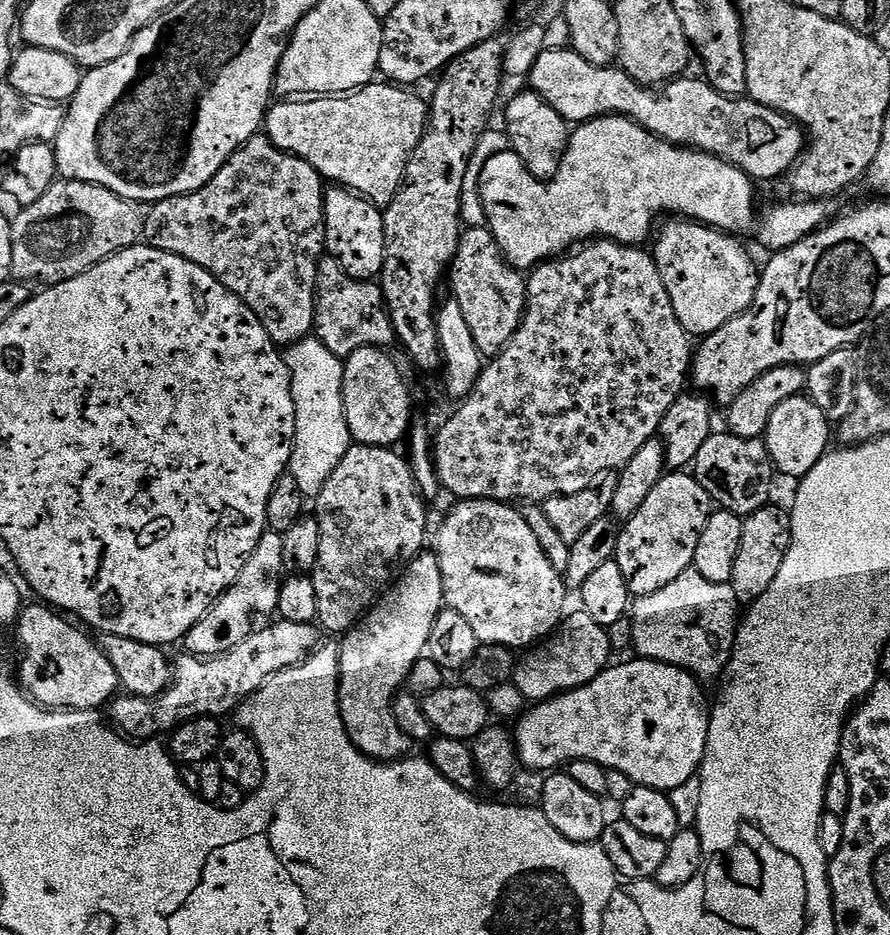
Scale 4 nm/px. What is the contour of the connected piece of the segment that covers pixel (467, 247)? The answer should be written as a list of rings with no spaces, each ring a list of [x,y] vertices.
[[[465,227],[460,233],[456,257],[450,265],[450,280],[452,276],[451,299],[458,302],[462,310],[462,318],[470,326],[470,334],[474,334],[474,342],[478,346],[481,356],[495,358],[510,342],[510,338],[520,329],[524,321],[524,308],[528,304],[528,282],[523,271],[517,270],[508,263],[501,252],[498,242],[494,238],[492,229]]]

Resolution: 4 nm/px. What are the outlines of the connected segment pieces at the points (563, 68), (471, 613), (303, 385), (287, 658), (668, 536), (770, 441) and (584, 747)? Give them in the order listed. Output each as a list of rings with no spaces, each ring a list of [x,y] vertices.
[[[560,48],[547,49],[538,58],[538,62],[534,62],[530,88],[550,106],[554,106],[554,110],[558,110],[558,114],[562,114],[564,120],[573,125],[596,120],[599,116],[624,116],[645,128],[650,134],[654,134],[659,140],[677,144],[679,148],[708,152],[720,160],[730,162],[735,168],[742,169],[754,182],[776,180],[779,176],[780,179],[787,177],[796,167],[796,163],[806,151],[806,132],[796,121],[750,98],[718,94],[718,90],[714,90],[714,86],[710,86],[703,78],[688,79],[670,80],[663,86],[645,88],[643,84],[630,78],[630,74],[626,74],[619,66],[594,66],[578,53],[568,48]]]
[[[461,500],[455,505],[457,508],[444,520],[444,525],[440,528],[440,541],[434,547],[435,555],[440,557],[440,569],[442,570],[442,586],[444,587],[444,603],[447,607],[453,608],[462,618],[466,618],[466,623],[474,629],[474,638],[478,638],[481,645],[508,647],[513,650],[528,650],[541,643],[545,638],[552,635],[560,626],[561,620],[566,615],[564,609],[564,577],[554,566],[550,566],[550,558],[546,558],[546,553],[542,550],[542,545],[538,543],[538,538],[534,538],[534,533],[530,526],[526,526],[526,518],[523,511],[515,512],[513,505],[508,502],[498,500]]]
[[[315,338],[293,344],[287,352],[286,359],[292,379],[292,394],[296,411],[296,437],[292,443],[292,457],[288,463],[288,472],[298,484],[301,494],[305,498],[314,498],[322,490],[322,486],[326,486],[326,478],[330,478],[330,474],[338,470],[338,462],[346,458],[349,448],[354,443],[344,413],[344,360],[330,354],[330,350],[326,350],[326,346],[322,346],[322,342]]]
[[[282,619],[275,623],[253,630],[233,652],[222,656],[184,654],[180,661],[175,661],[170,687],[149,700],[141,696],[117,695],[110,705],[111,727],[133,742],[148,742],[200,717],[224,718],[227,712],[235,713],[244,701],[262,690],[262,686],[269,684],[279,672],[298,667],[321,647],[322,632],[316,624]]]
[[[672,470],[660,479],[658,486],[654,486],[654,490],[650,490],[646,502],[642,502],[638,514],[631,516],[620,529],[614,559],[626,577],[626,586],[633,598],[649,596],[670,586],[670,582],[674,582],[683,572],[692,568],[694,550],[698,550],[698,538],[702,538],[702,530],[706,530],[706,522],[713,511],[714,505],[710,494],[706,494],[706,490],[702,490],[695,475],[684,470]]]
[[[801,394],[786,398],[786,402],[782,402],[782,406],[774,410],[774,414],[770,414],[770,422],[762,439],[768,448],[773,469],[779,475],[781,472],[784,476],[799,478],[810,474],[810,470],[814,470],[814,466],[818,466],[818,462],[828,455],[828,443],[834,440],[834,428],[826,414],[822,414],[822,410],[818,410],[818,406],[814,406],[807,395]]]
[[[635,659],[625,664],[613,663],[581,688],[533,703],[514,724],[516,752],[521,765],[527,771],[529,768],[532,772],[551,774],[575,760],[589,760],[598,762],[603,768],[617,768],[632,780],[633,785],[666,793],[695,777],[704,763],[710,730],[710,700],[700,689],[701,681],[673,664]]]

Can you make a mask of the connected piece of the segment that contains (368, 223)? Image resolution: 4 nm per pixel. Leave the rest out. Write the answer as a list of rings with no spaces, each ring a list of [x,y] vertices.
[[[332,186],[324,193],[326,248],[356,280],[375,281],[384,271],[384,213],[372,201],[348,188]]]

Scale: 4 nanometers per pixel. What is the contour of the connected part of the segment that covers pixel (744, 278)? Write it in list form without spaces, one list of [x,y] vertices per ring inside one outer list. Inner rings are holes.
[[[672,218],[669,221],[661,232],[659,229],[655,233],[656,248],[651,249],[652,257],[656,259],[662,282],[666,282],[666,294],[670,294],[670,302],[674,302],[674,314],[678,314],[678,322],[682,322],[689,337],[703,338],[714,334],[714,330],[722,330],[726,322],[741,316],[754,302],[760,285],[758,264],[756,268],[755,262],[736,241],[739,239],[735,235],[721,232],[718,228],[710,228],[706,224],[698,224],[695,220]]]

